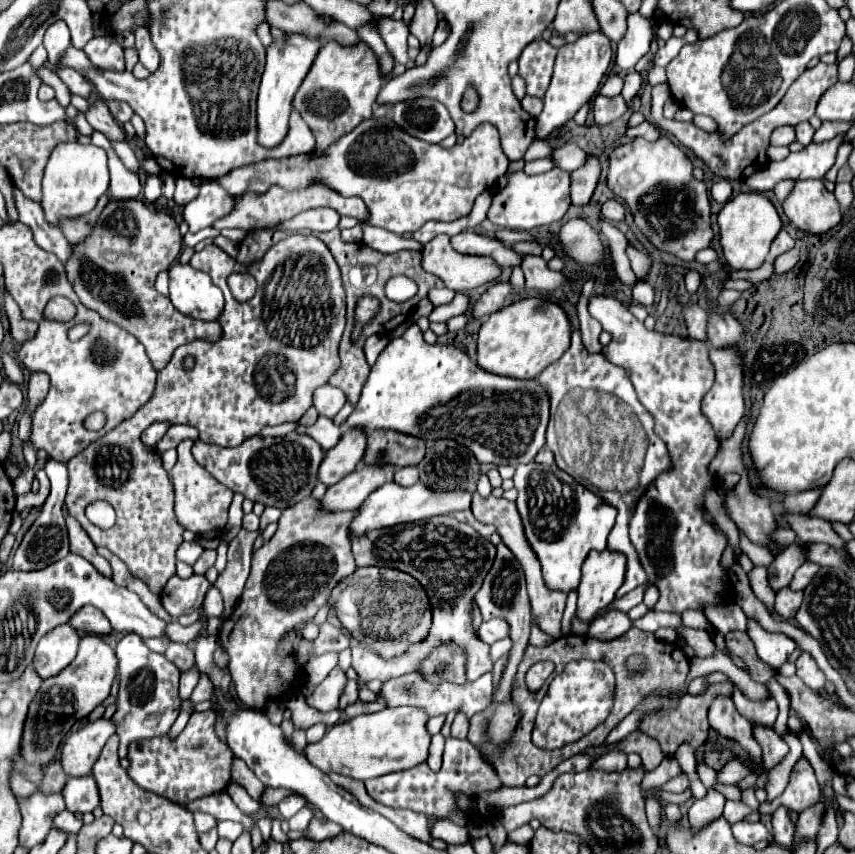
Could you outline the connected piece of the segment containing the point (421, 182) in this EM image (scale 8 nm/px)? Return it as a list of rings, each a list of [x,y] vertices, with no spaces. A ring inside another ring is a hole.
[[[370,118],[322,154],[254,162],[228,172],[226,176],[212,178],[212,182],[220,184],[228,194],[244,194],[246,190],[266,192],[270,184],[300,188],[320,180],[336,188],[342,196],[362,198],[368,208],[366,224],[402,236],[418,230],[428,220],[452,222],[466,216],[472,210],[476,196],[492,188],[496,178],[506,174],[506,170],[508,158],[502,152],[500,134],[488,122],[480,124],[462,144],[446,150],[440,144],[424,144],[422,140],[400,132],[388,118]]]

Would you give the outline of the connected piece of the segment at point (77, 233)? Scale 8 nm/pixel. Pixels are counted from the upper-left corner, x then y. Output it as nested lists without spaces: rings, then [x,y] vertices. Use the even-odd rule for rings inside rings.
[[[104,194],[104,196],[98,200],[98,204],[94,206],[92,212],[84,214],[84,216],[80,216],[80,218],[64,220],[64,222],[60,224],[60,230],[62,230],[62,234],[66,236],[66,240],[68,240],[68,242],[74,242],[74,244],[80,242],[80,240],[84,240],[84,236],[88,234],[88,228],[92,228],[92,224],[96,222],[96,216],[100,216],[100,212],[102,212],[102,208],[108,204],[108,200],[110,200],[110,196]]]

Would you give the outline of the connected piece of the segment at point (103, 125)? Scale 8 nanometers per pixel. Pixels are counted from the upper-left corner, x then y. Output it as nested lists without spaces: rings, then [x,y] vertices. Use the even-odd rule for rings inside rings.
[[[94,100],[94,102],[92,102],[90,110],[86,112],[86,120],[88,120],[88,124],[90,124],[94,130],[104,132],[110,140],[124,140],[124,138],[126,138],[120,122],[116,122],[116,120],[110,116],[104,100]]]

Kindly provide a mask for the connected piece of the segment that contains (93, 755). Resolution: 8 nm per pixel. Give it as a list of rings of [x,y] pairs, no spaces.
[[[96,720],[70,734],[60,748],[60,764],[68,778],[90,776],[92,764],[98,760],[102,746],[116,732],[112,720]]]

